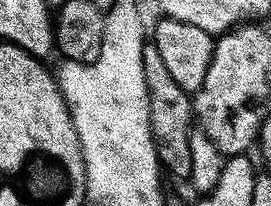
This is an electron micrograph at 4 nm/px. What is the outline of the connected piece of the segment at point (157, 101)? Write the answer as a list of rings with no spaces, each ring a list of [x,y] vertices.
[[[153,50],[141,53],[140,80],[148,93],[150,133],[154,136],[154,148],[158,151],[159,165],[167,173],[170,171],[174,176],[189,178],[192,174],[192,146],[195,143],[190,137],[190,131],[195,131],[196,128],[194,102],[191,93],[176,86],[172,74],[168,74],[168,69],[164,67],[161,55]]]

